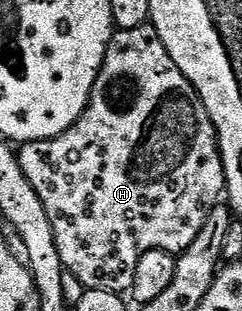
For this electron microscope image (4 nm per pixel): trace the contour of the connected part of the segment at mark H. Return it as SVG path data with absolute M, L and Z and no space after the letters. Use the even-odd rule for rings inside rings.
M150 24L118 30L115 33L110 47L106 49L106 59L98 74L94 91L90 94L90 103L82 117L76 120L76 124L72 124L72 128L55 138L25 143L17 151L17 156L18 163L24 168L24 174L28 176L28 182L32 184L32 188L36 188L36 196L40 196L40 204L44 204L44 212L48 212L48 220L52 220L52 232L56 236L56 248L60 252L63 271L76 276L76 280L80 280L80 284L84 284L87 290L120 295L133 291L136 264L140 264L140 256L153 250L163 250L175 256L184 253L204 228L211 210L223 201L226 194L222 151L218 147L218 132L210 119L208 108L194 85L184 76L184 72L180 72L168 48L164 48L164 40L160 40L160 36Z

